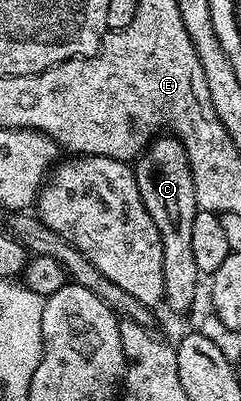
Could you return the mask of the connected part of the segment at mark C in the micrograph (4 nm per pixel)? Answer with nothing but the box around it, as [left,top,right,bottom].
[134,134,202,311]

